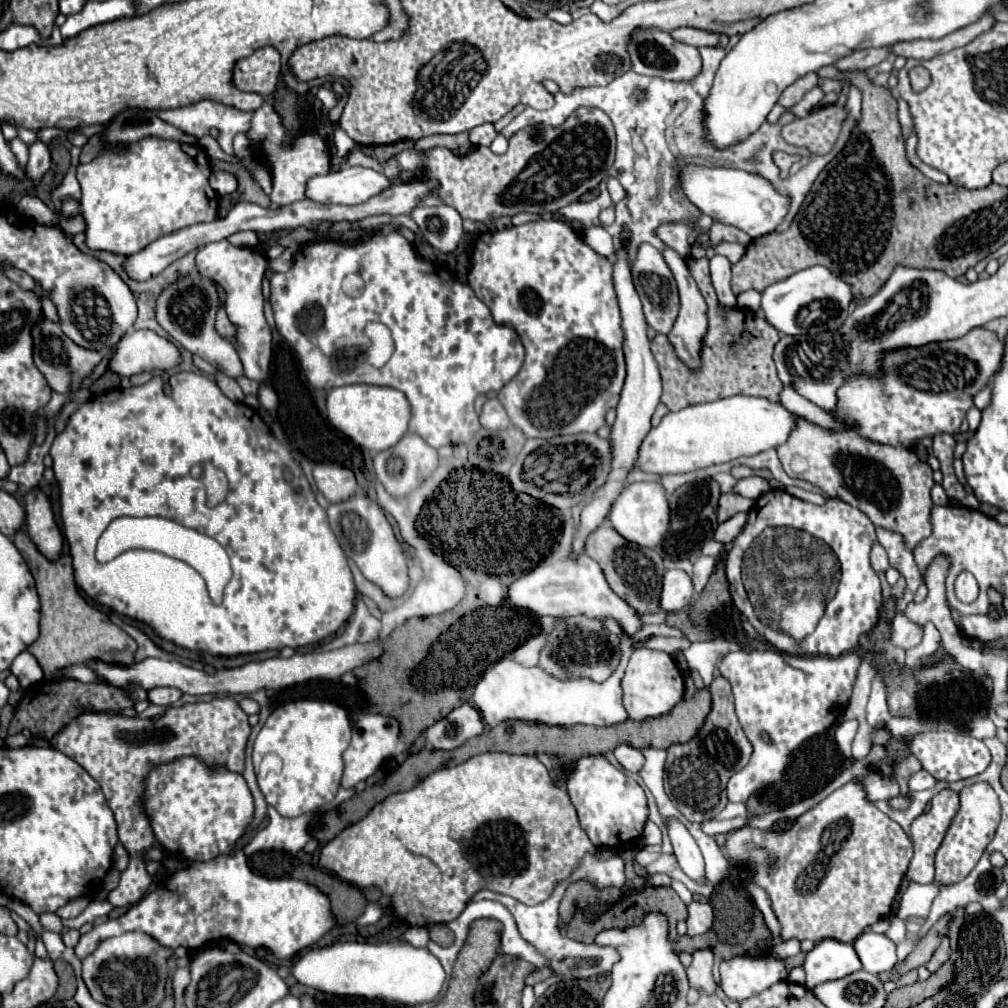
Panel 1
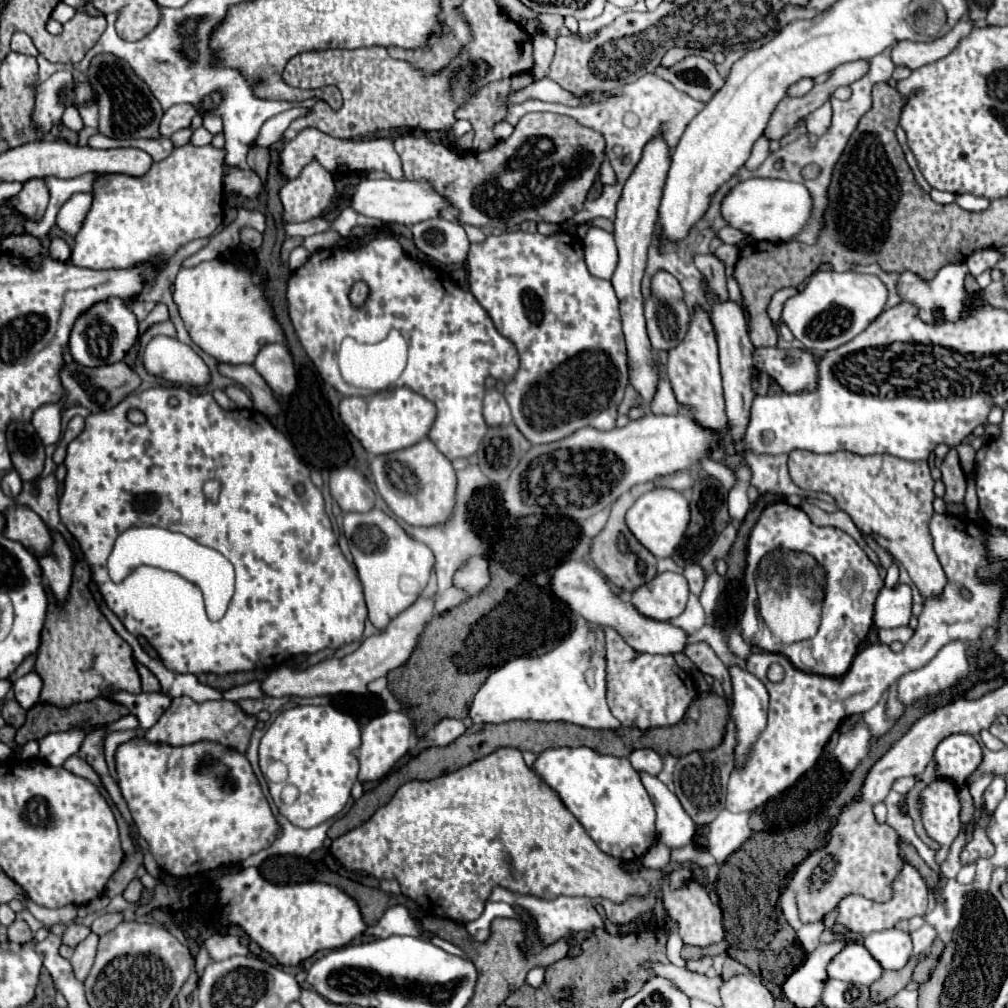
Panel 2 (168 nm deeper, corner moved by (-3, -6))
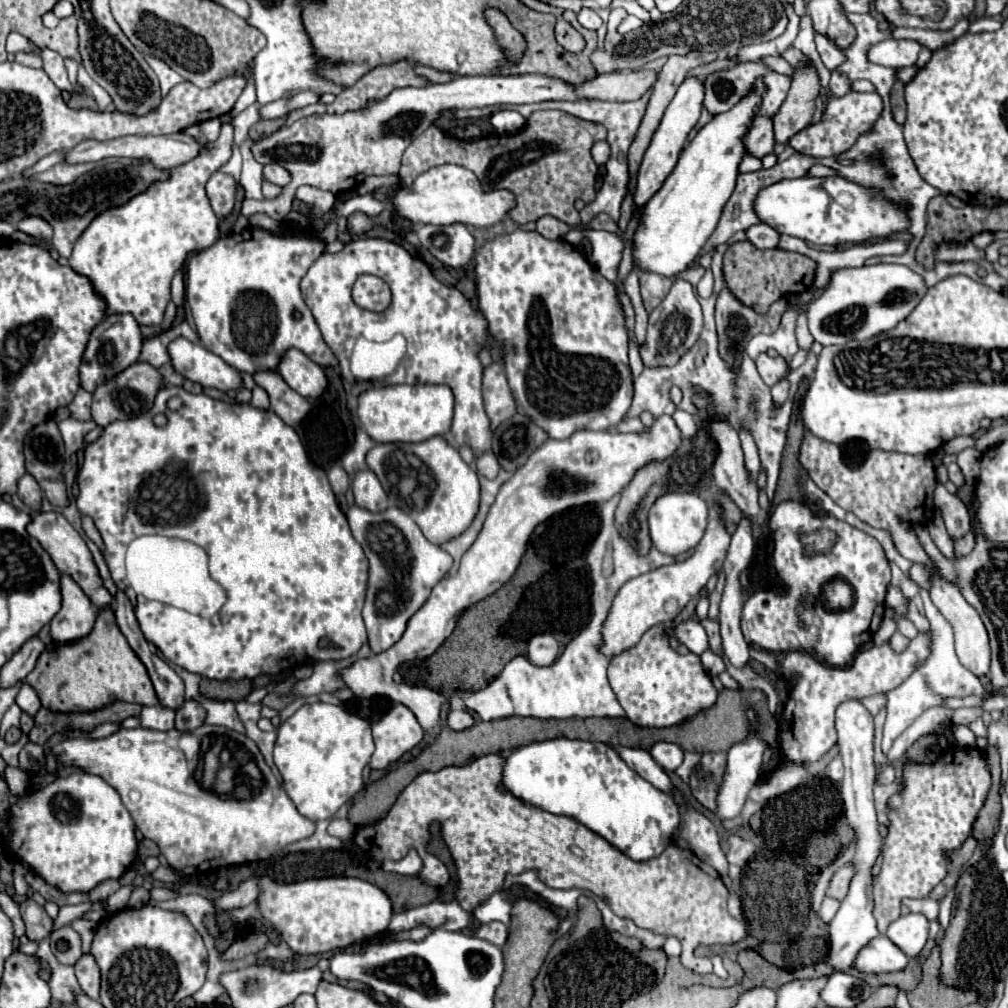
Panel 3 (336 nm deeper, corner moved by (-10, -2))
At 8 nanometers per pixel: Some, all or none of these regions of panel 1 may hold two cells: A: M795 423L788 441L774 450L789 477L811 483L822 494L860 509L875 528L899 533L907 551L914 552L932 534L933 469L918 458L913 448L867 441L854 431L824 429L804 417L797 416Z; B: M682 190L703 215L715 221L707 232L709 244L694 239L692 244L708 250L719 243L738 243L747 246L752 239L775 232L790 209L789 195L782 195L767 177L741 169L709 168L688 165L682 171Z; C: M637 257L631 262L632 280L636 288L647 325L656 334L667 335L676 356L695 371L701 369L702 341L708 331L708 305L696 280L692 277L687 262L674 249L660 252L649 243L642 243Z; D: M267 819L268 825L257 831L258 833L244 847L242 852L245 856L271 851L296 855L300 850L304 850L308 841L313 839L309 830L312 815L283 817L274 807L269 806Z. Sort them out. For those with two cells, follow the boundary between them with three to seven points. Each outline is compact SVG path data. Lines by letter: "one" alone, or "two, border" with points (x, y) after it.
A: one
B: two, border (715, 222), (718, 221), (735, 226), (752, 238)
C: two, border (661, 252), (675, 280), (679, 300), (678, 314), (667, 334)
D: one

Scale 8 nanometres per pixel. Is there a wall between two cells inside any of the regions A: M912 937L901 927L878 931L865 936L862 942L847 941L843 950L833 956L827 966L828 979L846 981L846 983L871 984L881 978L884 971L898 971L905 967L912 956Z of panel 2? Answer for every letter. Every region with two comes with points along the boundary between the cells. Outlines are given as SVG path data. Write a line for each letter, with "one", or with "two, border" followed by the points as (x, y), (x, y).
A: two, border (862, 942), (863, 946), (883, 971)

